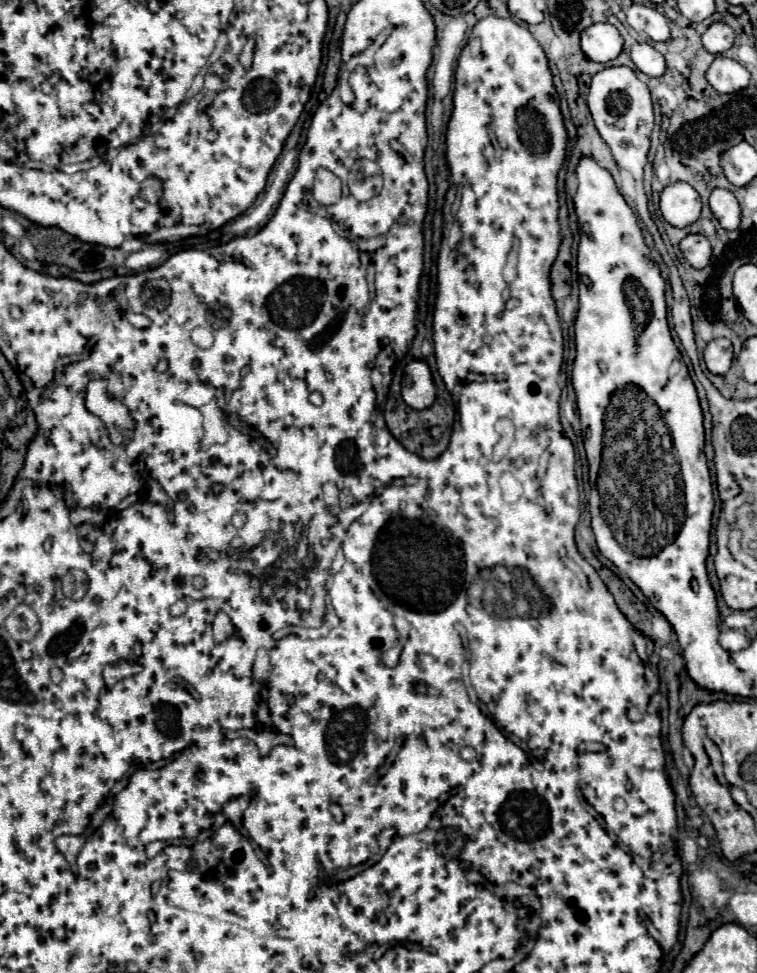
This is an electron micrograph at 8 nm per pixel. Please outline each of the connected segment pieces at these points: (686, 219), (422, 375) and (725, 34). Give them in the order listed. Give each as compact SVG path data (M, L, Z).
M672 182L660 194L660 212L664 220L676 228L686 228L692 224L702 210L700 196L690 184Z
M412 360L404 368L404 372L406 372L406 378L410 378L410 384L402 386L404 402L416 410L428 408L436 398L436 388L434 388L428 364L424 360Z
M714 22L702 34L702 44L712 54L722 54L734 42L734 30L726 22Z

